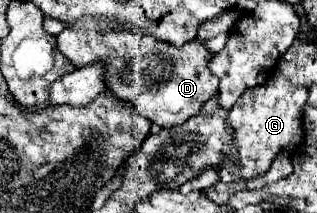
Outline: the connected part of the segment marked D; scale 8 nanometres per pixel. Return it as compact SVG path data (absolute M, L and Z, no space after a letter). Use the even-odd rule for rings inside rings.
M85 18L85 22L65 28L57 36L59 52L65 54L75 68L103 62L107 90L115 92L121 100L135 104L137 110L161 128L183 124L183 120L199 112L199 108L217 94L219 78L209 72L209 54L199 40L177 48L167 42L153 40L153 36L113 30L97 32L95 26L99 26L97 18Z

